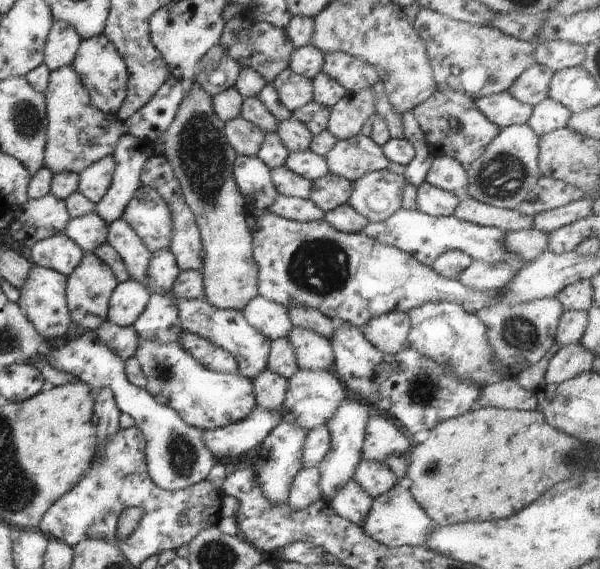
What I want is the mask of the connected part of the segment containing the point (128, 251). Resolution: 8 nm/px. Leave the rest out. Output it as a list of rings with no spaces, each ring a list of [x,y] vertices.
[[[117,219],[108,226],[106,242],[121,256],[130,278],[147,288],[146,270],[152,252],[142,243],[138,234],[123,219]]]

